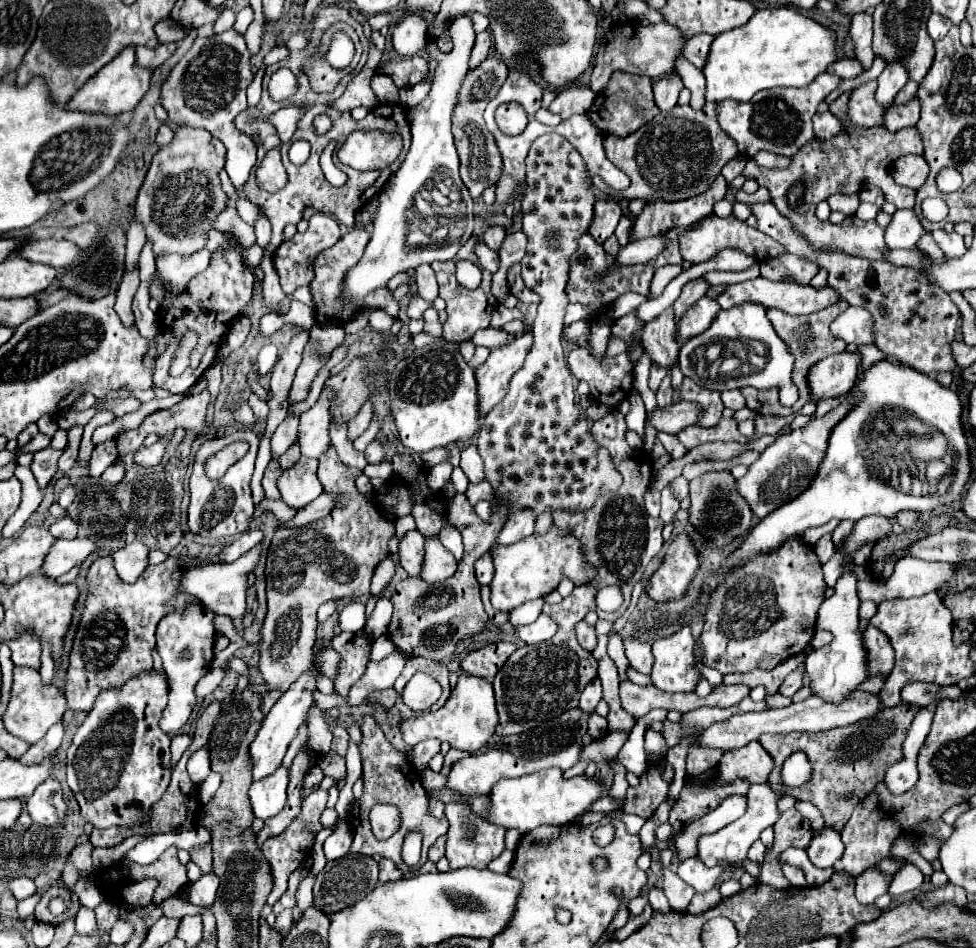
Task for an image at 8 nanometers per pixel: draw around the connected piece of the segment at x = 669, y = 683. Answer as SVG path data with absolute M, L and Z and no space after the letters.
M683 626L669 638L661 638L653 644L653 686L663 692L693 692L703 680L695 664L693 634L689 626Z

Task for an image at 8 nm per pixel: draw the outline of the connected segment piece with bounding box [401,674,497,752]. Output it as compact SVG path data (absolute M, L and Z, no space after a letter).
M461 674L455 690L451 692L451 696L443 708L423 714L419 718L403 720L401 732L403 732L403 740L409 746L415 746L425 738L437 738L439 742L449 742L451 748L465 750L465 752L477 752L493 736L495 726L497 726L497 710L495 710L493 684L479 676Z

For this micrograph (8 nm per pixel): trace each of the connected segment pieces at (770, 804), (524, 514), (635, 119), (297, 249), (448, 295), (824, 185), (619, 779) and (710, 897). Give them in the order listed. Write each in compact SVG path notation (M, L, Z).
M769 782L767 784L753 784L747 796L747 810L741 818L737 818L735 822L727 824L725 828L713 832L713 834L703 834L697 840L697 852L699 858L709 864L709 866L717 866L717 864L727 864L733 860L745 860L749 846L759 838L759 834L773 826L779 820L779 808L777 802L785 796L785 790L771 790Z
M521 508L521 510L513 512L507 518L495 544L515 544L517 540L531 536L535 532L535 518L537 518L537 514L531 508Z
M615 72L605 88L605 92L601 92L593 104L593 108L589 108L587 116L595 122L595 126L603 132L603 134L615 134L615 136L629 136L635 130L639 130L643 124L647 124L653 116L659 114L659 108L653 100L653 88L651 88L651 80L647 76L633 76L633 74L625 74L625 72Z
M313 214L311 220L309 220L309 228L305 234L295 234L291 240L285 240L273 254L273 264L275 264L275 270L281 278L281 288L283 292L287 294L293 294L297 288L301 286L309 286L311 280L315 278L315 272L313 272L313 262L315 262L315 256L333 246L341 238L341 232L339 224L329 216L329 214Z
M455 260L433 262L431 268L435 270L437 280L439 280L439 296L447 302L449 318L443 324L443 338L453 340L453 342L465 342L465 340L471 340L477 330L489 328L489 318L495 308L495 298L491 296L491 274L489 272L483 272L483 280L481 280L479 288L469 290L455 280L455 266L453 264L455 264Z
M845 116L843 130L831 140L813 140L797 156L785 170L765 170L759 168L755 160L749 160L743 176L755 180L759 186L765 186L771 192L771 202L777 210L791 220L795 232L803 236L809 246L823 254L823 252L845 252L849 256L879 260L881 250L885 248L883 242L883 228L873 222L863 222L855 216L847 216L843 224L821 222L815 216L815 208L821 200L827 200L835 192L857 193L861 188L881 188L886 201L895 204L897 209L912 209L915 205L916 191L913 188L903 188L895 184L891 176L893 162L905 154L923 154L923 140L915 126L903 128L895 134L887 132L885 128L853 128Z
M609 758L607 762L609 762L609 766L615 770L615 780L613 780L613 786L611 786L609 794L611 794L611 796L615 796L615 798L623 798L623 796L625 796L625 792L627 792L627 788L629 788L627 778L625 778L627 770L625 770L625 768L615 760L615 758Z
M715 888L713 892L695 894L695 896L693 896L693 900L691 900L691 904L693 904L693 906L689 906L689 908L687 908L687 912L691 912L691 914L701 914L703 910L711 908L713 904L717 904L717 900L721 900L719 888Z

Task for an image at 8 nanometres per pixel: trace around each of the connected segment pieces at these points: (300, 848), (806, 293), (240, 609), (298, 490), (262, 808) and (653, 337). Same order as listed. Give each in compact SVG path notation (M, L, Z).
M315 788L305 800L303 800L303 808L301 808L301 814L297 816L297 820L293 820L289 824L289 828L285 832L281 832L281 836L275 836L273 840L267 840L265 842L265 848L263 850L263 856L265 860L269 862L271 866L271 880L273 880L273 890L267 898L267 906L275 906L279 902L279 898L283 896L283 892L287 890L287 878L293 870L299 868L299 864L303 860L307 860L309 852L311 852L311 846L315 842L315 834L321 830L321 824L319 824L319 816L323 814L325 810L325 804L327 804L327 792L321 790L321 788Z
M755 278L755 280L747 280L747 282L739 282L739 284L731 284L725 288L723 294L717 296L717 302L721 308L731 308L737 306L741 302L757 302L763 304L765 308L781 308L783 312L789 314L811 314L817 310L823 310L835 302L839 302L839 294L831 288L831 286L823 286L823 288L813 288L813 286L797 286L797 284L789 284L789 282L773 282L767 278Z
M261 544L253 548L253 552L241 556L241 560L235 560L233 564L205 564L201 568L193 568L185 580L181 580L181 588L193 596L197 596L205 606L209 606L215 614L227 614L231 618L241 616L245 612L245 584L247 584L247 574L257 566L259 562L259 552Z
M301 456L295 466L281 474L279 492L289 506L305 508L323 492L323 486L317 478L317 464L319 462L315 458Z
M279 766L265 780L257 780L251 784L249 798L257 818L267 820L281 812L281 808L285 806L287 784L289 784L289 770L285 766Z
M667 308L655 320L645 324L645 328L643 328L643 348L645 348L645 352L649 352L649 356L655 364L659 364L659 366L675 364L679 346L675 342L673 308Z

